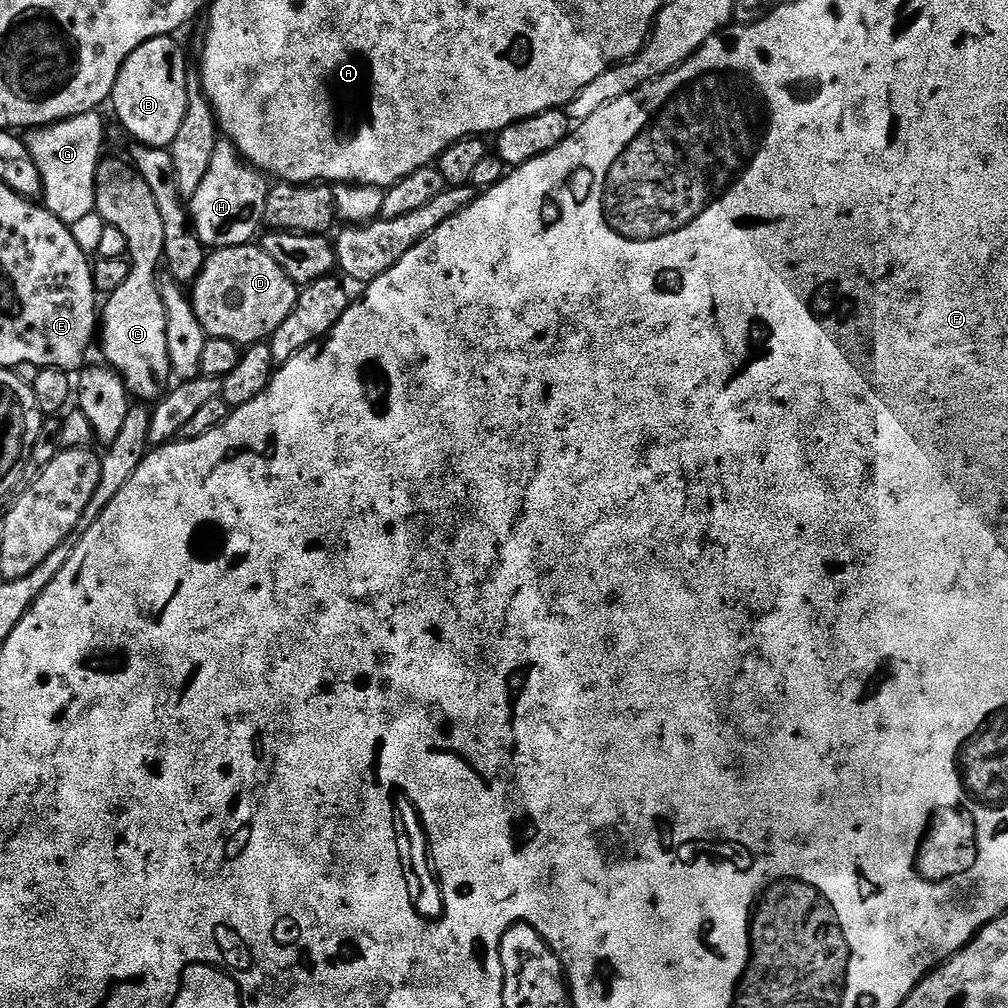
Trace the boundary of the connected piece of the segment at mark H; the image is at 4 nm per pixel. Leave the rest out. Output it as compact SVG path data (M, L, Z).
M226 138L217 139L214 146L214 158L210 158L210 167L206 170L206 178L202 178L202 186L198 186L196 193L190 197L192 229L196 231L198 238L204 243L205 249L237 248L243 244L253 243L264 224L269 187L270 180L265 173L249 164L241 156L240 151Z

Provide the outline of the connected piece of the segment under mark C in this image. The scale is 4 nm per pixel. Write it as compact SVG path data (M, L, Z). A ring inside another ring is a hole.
M101 159L96 174L96 215L100 216L109 228L122 230L122 238L126 238L128 247L127 259L132 265L130 274L126 274L126 282L118 286L102 304L102 323L98 328L98 344L104 347L103 359L107 367L113 368L124 380L129 393L137 401L155 402L169 391L168 379L174 376L170 350L168 349L168 319L166 306L160 293L160 284L156 280L156 271L161 271L166 246L166 230L162 227L162 214L158 214L158 205L154 202L154 194L150 186L136 173L131 163L120 160Z

